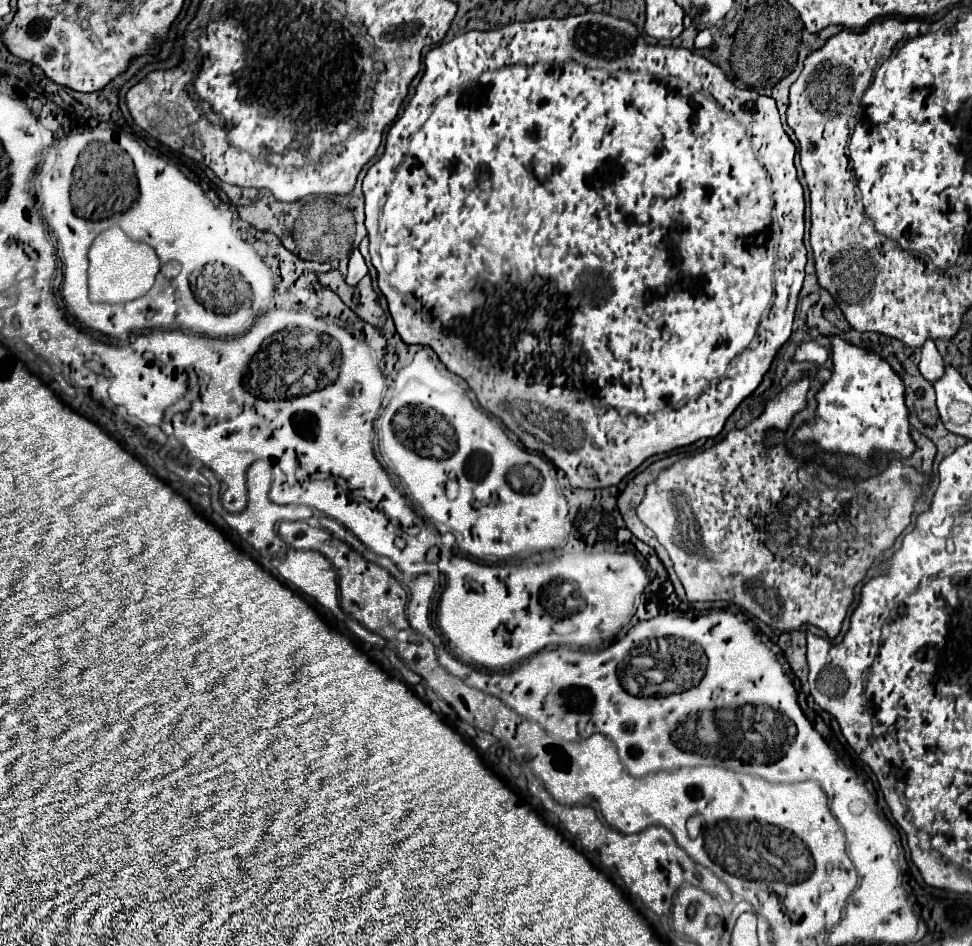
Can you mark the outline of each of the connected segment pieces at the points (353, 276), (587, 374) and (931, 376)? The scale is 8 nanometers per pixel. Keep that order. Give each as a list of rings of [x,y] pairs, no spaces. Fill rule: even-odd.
[[[355,248],[355,250],[351,252],[351,256],[349,256],[349,264],[347,264],[347,278],[345,278],[345,282],[347,282],[349,286],[355,286],[355,284],[365,276],[365,274],[367,274],[365,260],[363,260],[361,252]]]
[[[581,14],[581,16],[569,16],[569,18],[543,18],[543,20],[531,20],[531,22],[513,22],[495,30],[471,30],[457,38],[453,38],[447,44],[439,44],[431,48],[425,56],[425,72],[417,86],[415,96],[407,104],[403,116],[391,126],[387,134],[387,146],[383,156],[367,170],[363,180],[363,194],[365,194],[365,226],[369,236],[369,254],[371,262],[379,274],[379,290],[385,294],[391,318],[395,322],[395,330],[401,336],[405,344],[423,344],[431,346],[433,352],[439,356],[439,360],[445,364],[445,368],[457,376],[461,376],[469,388],[475,392],[479,404],[495,414],[501,422],[505,420],[505,412],[517,412],[517,408],[537,408],[537,424],[541,428],[549,428],[549,460],[555,462],[557,468],[561,468],[567,476],[571,486],[577,488],[607,488],[617,486],[629,472],[633,472],[639,464],[643,464],[653,454],[665,454],[681,446],[689,446],[699,438],[713,438],[717,436],[725,420],[733,414],[733,410],[741,404],[743,398],[747,398],[761,382],[763,374],[769,370],[775,352],[779,346],[791,336],[791,324],[793,314],[797,306],[797,296],[805,278],[805,246],[803,246],[803,188],[797,180],[797,170],[793,166],[795,156],[795,144],[785,134],[779,110],[775,106],[775,100],[769,96],[761,96],[753,90],[741,90],[733,82],[727,80],[723,70],[715,64],[711,64],[707,58],[685,50],[685,48],[661,48],[661,46],[647,46],[643,40],[641,30],[637,30],[631,22],[619,20],[609,14]],[[761,320],[765,324],[775,326],[773,330],[759,332]]]
[[[927,340],[927,342],[921,346],[919,370],[921,370],[921,374],[923,374],[929,382],[941,378],[941,372],[943,372],[943,358],[941,358],[941,354],[937,352],[933,340]]]

